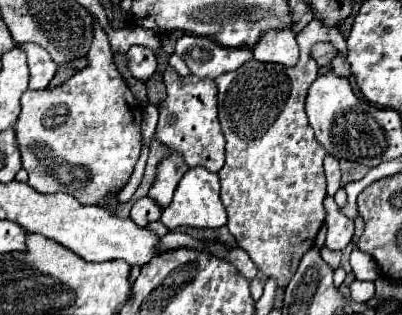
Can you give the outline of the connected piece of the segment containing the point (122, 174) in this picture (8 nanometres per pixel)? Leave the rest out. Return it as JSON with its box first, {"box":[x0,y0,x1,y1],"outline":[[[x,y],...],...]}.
{"box":[16,16,142,214],"outline":[[[92,16],[92,30],[94,38],[90,52],[86,54],[86,68],[78,70],[72,78],[52,90],[26,90],[22,94],[22,112],[16,122],[16,138],[22,154],[22,166],[28,172],[28,184],[34,190],[42,194],[64,192],[80,200],[82,206],[100,206],[116,214],[116,208],[120,206],[116,198],[130,180],[140,158],[142,108],[126,86],[122,74],[118,72],[108,34],[104,32],[96,16]]]}

